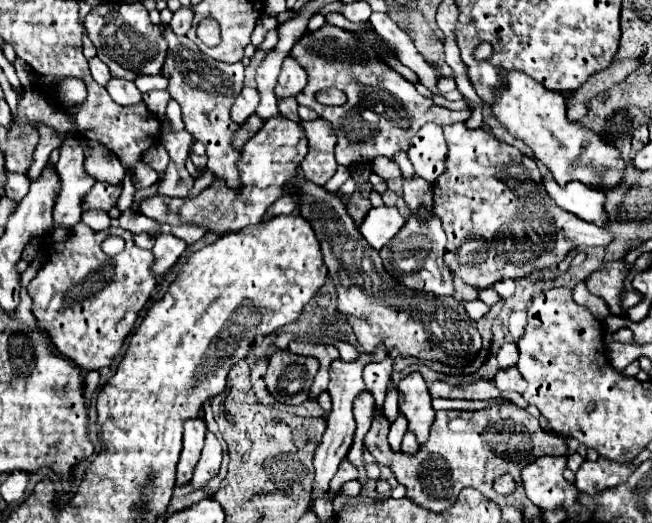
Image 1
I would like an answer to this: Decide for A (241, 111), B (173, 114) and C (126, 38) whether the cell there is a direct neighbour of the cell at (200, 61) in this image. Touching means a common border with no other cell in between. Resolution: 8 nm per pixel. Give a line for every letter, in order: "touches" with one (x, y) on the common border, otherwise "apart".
A: touches (232, 106)
B: touches (180, 110)
C: touches (167, 47)

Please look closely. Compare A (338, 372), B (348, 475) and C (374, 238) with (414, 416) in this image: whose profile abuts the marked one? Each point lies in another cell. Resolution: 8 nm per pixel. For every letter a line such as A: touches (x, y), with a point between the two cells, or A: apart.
A: apart
B: apart
C: apart

